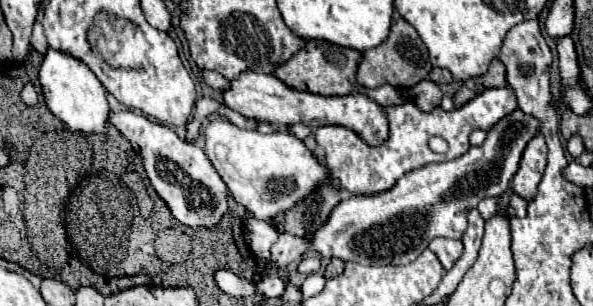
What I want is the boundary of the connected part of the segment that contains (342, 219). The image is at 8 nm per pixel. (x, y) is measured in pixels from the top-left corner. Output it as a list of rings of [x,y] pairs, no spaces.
[[[514,110],[506,118],[502,118],[496,126],[488,130],[486,142],[482,146],[472,146],[464,156],[440,162],[440,164],[426,164],[418,170],[404,174],[398,184],[390,192],[382,192],[378,196],[350,196],[338,202],[338,206],[330,212],[328,220],[312,234],[312,236],[294,236],[288,232],[280,232],[278,242],[272,246],[272,258],[278,262],[278,268],[286,268],[288,264],[302,258],[306,252],[318,252],[324,258],[340,258],[344,262],[352,260],[362,266],[384,266],[384,264],[410,264],[414,262],[430,244],[430,240],[444,236],[444,238],[462,238],[466,232],[466,216],[470,212],[470,194],[472,194],[472,208],[486,196],[498,198],[510,186],[510,180],[518,172],[522,154],[526,144],[540,132],[540,120],[522,110]]]

